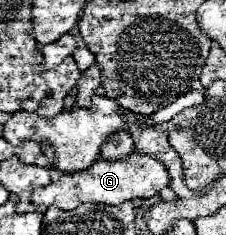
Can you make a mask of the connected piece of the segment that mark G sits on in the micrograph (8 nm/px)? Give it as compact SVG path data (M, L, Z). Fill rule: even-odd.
M133 153L125 161L95 161L93 167L79 173L65 173L57 181L49 183L47 187L33 191L35 205L55 205L59 209L75 209L81 203L107 203L107 205L121 205L129 199L147 199L161 193L161 189L169 187L169 171L161 165L161 161L149 155Z

